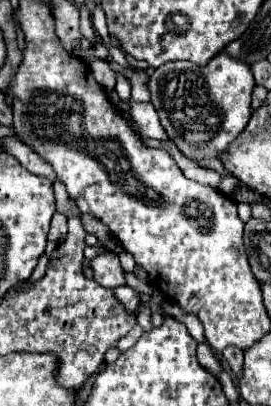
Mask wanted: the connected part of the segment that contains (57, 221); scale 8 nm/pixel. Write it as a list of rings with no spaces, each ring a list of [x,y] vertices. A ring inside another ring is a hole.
[[[57,212],[53,216],[53,222],[51,222],[51,230],[49,230],[49,240],[55,242],[55,244],[61,244],[63,240],[67,238],[67,218]]]

